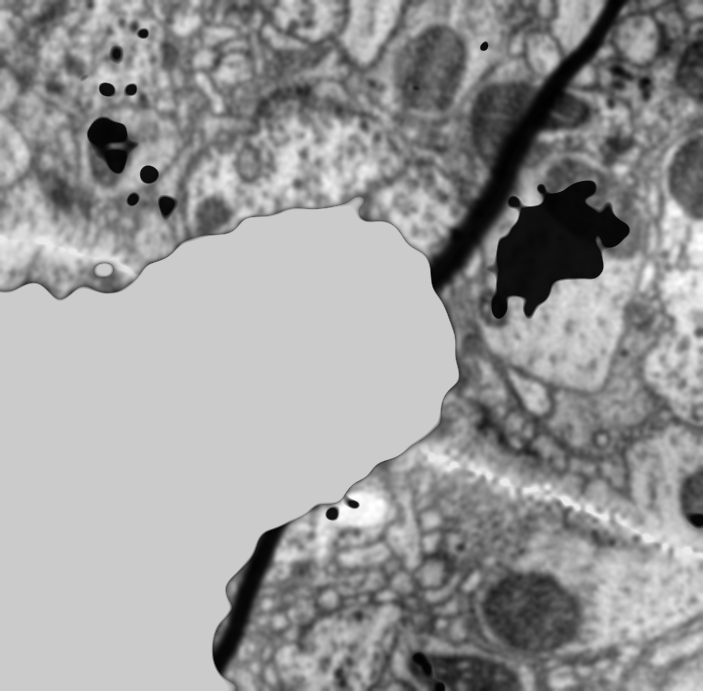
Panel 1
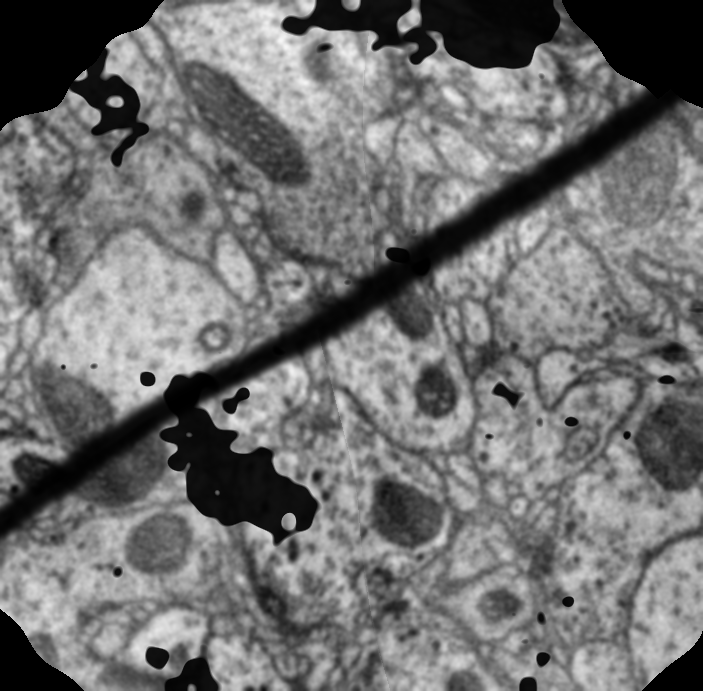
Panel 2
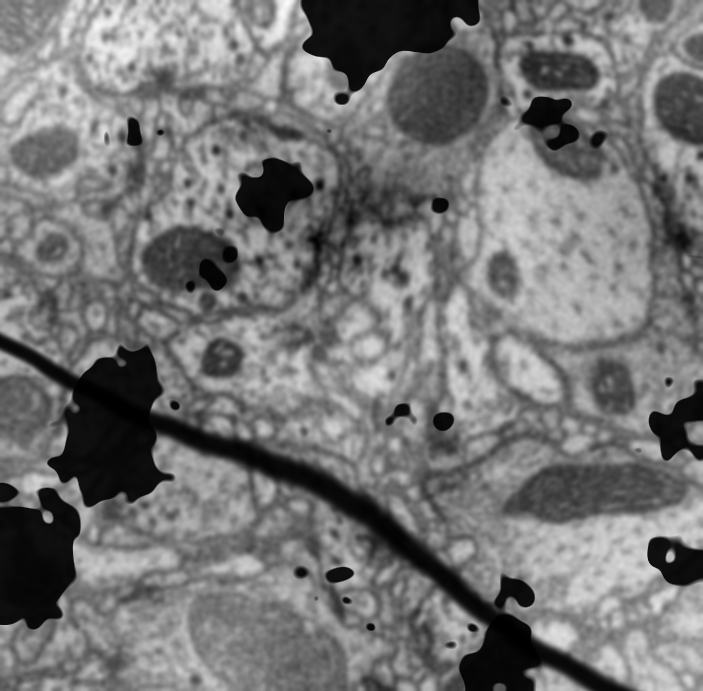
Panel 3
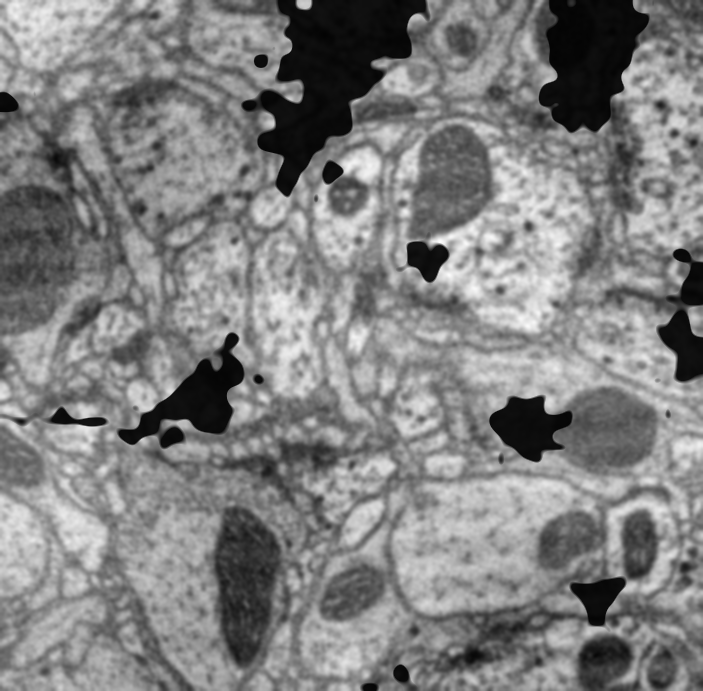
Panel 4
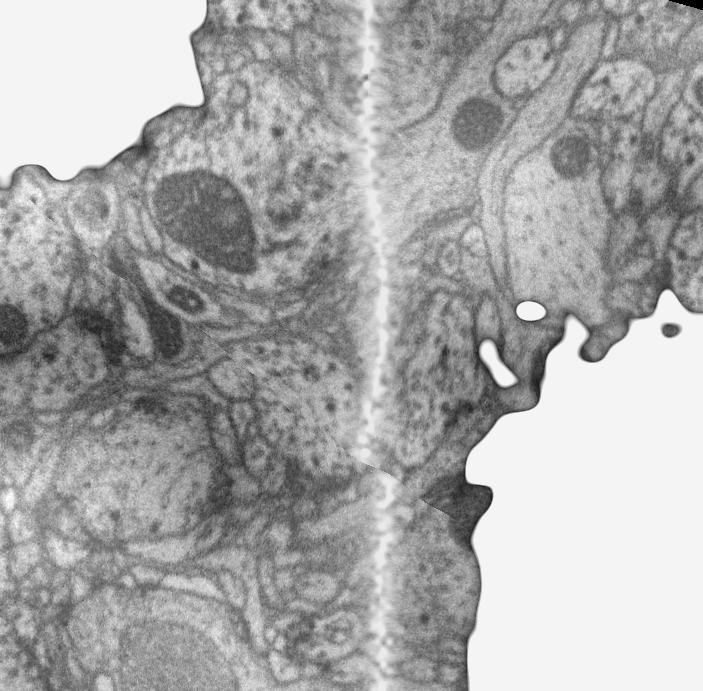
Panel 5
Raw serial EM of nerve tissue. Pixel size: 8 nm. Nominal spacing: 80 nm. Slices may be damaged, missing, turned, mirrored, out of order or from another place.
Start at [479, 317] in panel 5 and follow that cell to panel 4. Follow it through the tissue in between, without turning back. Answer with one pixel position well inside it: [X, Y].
[364, 518]

